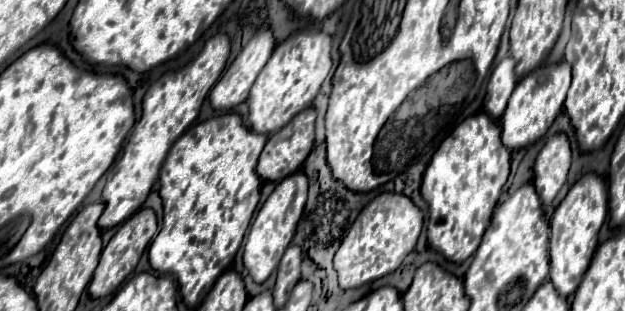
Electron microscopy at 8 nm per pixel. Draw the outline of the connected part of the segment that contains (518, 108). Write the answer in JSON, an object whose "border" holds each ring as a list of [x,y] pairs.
{"border":[[[565,60],[559,64],[539,66],[537,70],[529,72],[527,76],[523,76],[517,82],[517,86],[509,98],[509,106],[507,106],[505,114],[501,116],[501,138],[509,150],[525,148],[525,146],[537,142],[549,130],[555,116],[563,108],[569,84],[571,84],[571,66]]]}

